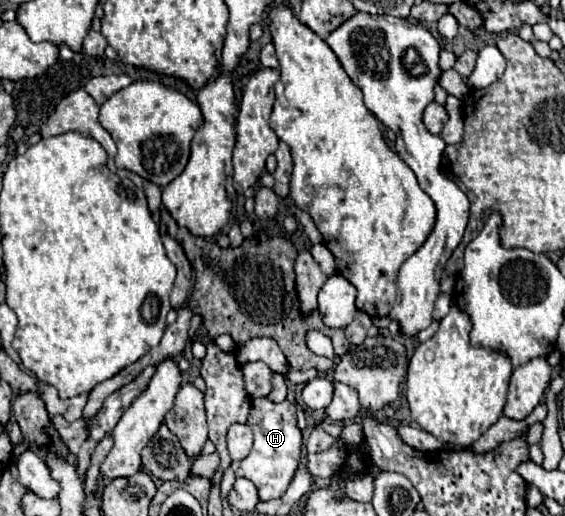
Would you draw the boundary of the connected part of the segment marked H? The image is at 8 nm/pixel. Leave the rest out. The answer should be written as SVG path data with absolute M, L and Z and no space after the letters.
M253 398L247 424L253 428L255 442L253 442L249 456L243 458L241 462L237 462L233 472L237 476L249 478L257 486L259 500L281 498L285 494L287 486L291 484L293 474L299 466L299 458L301 458L303 436L301 436L301 430L297 428L295 406L289 400L275 404L275 402L269 402L267 398Z

